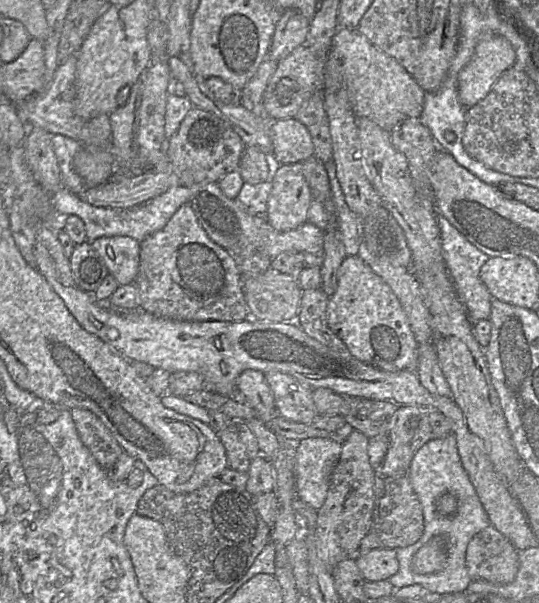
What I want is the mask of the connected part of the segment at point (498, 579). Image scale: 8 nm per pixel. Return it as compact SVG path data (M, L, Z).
M493 525L472 537L466 549L465 562L473 580L500 585L511 583L519 569L518 550Z

